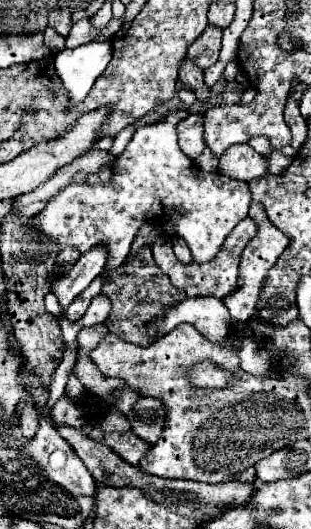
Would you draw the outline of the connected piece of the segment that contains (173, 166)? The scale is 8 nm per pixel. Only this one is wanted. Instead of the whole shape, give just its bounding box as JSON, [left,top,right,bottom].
[34,110,250,268]

